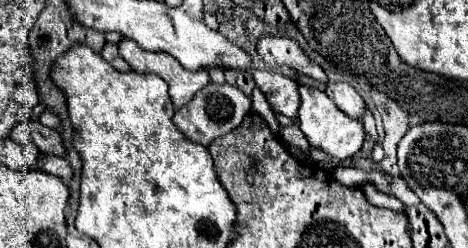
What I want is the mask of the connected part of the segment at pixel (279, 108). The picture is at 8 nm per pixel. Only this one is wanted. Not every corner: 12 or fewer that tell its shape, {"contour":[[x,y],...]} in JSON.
{"contour":[[254,58],[250,68],[256,86],[272,110],[296,120],[298,84],[264,70]]}

